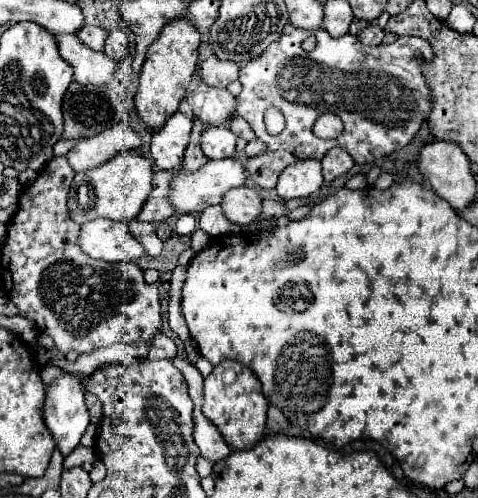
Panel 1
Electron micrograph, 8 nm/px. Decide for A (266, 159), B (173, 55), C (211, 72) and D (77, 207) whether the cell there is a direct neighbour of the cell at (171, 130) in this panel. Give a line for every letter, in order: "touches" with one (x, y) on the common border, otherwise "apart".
A: apart
B: touches (164, 123)
C: apart
D: touches (150, 160)

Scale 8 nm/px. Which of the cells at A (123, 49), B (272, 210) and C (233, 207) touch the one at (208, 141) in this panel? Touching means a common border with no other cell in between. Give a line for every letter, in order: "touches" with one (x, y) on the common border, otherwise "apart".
A: apart
B: apart
C: apart

